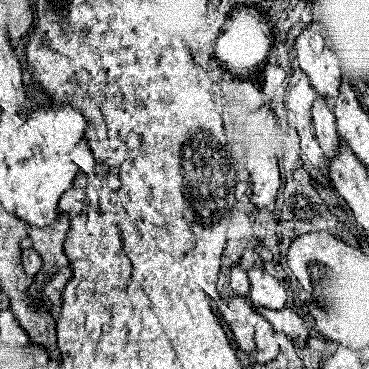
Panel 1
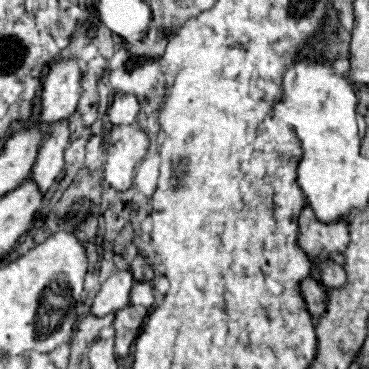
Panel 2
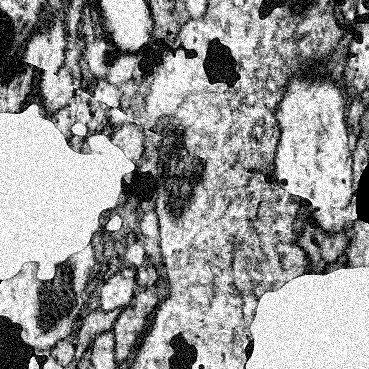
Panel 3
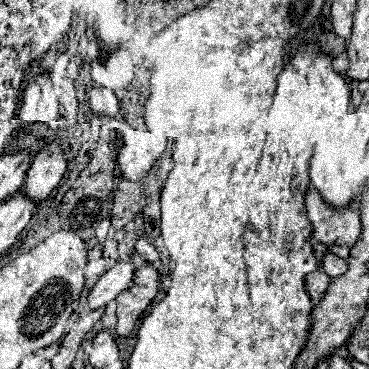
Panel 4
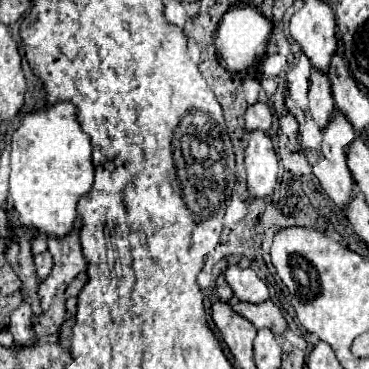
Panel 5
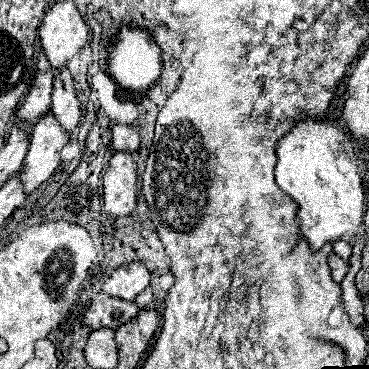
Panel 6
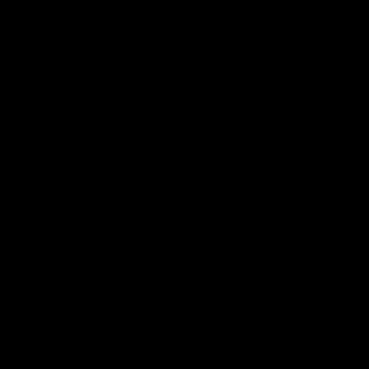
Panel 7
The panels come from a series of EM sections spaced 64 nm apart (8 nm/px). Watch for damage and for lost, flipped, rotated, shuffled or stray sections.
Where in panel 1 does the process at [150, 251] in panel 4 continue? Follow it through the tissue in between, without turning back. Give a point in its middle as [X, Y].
[239, 282]

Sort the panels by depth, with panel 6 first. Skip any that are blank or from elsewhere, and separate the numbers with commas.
6, 5, 1, 3, 2, 4

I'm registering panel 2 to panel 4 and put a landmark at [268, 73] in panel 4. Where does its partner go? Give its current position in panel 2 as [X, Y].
[271, 72]

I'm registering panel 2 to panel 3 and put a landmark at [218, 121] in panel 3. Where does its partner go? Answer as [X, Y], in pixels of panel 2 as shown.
[234, 135]

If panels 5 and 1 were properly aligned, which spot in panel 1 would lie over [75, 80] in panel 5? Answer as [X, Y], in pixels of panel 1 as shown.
[77, 95]

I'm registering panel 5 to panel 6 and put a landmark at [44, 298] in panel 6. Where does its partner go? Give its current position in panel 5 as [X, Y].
[316, 298]

